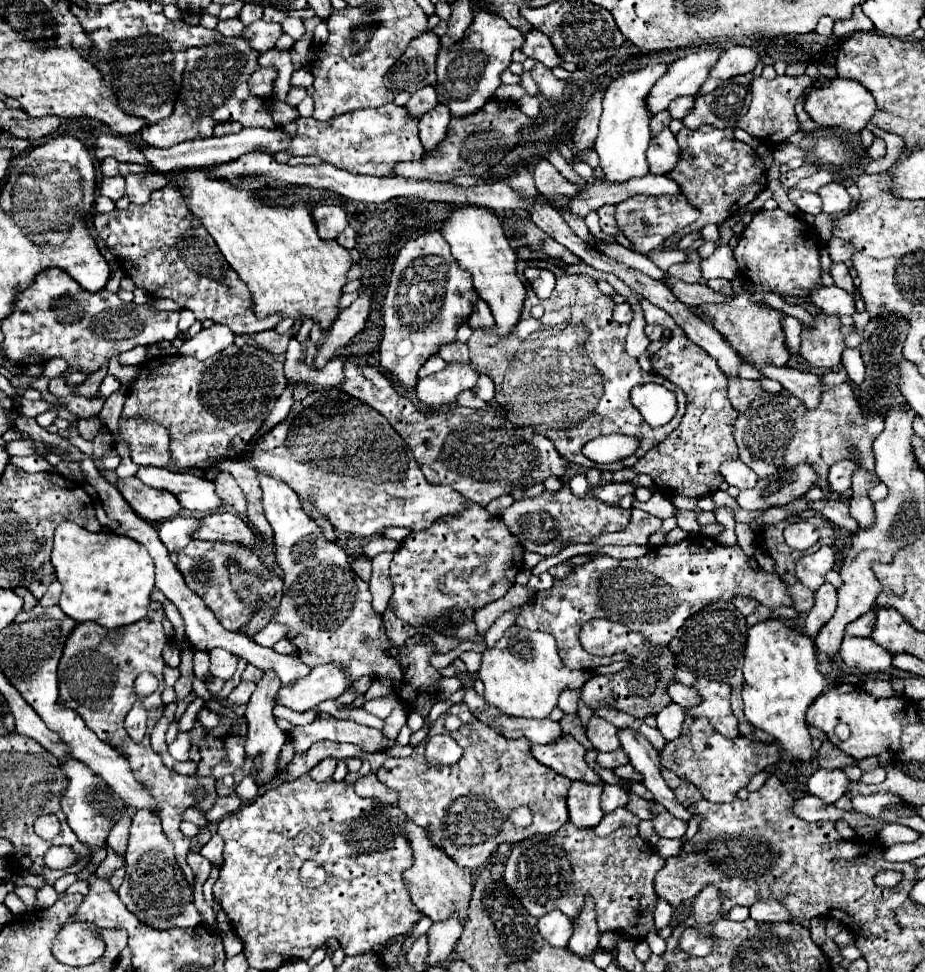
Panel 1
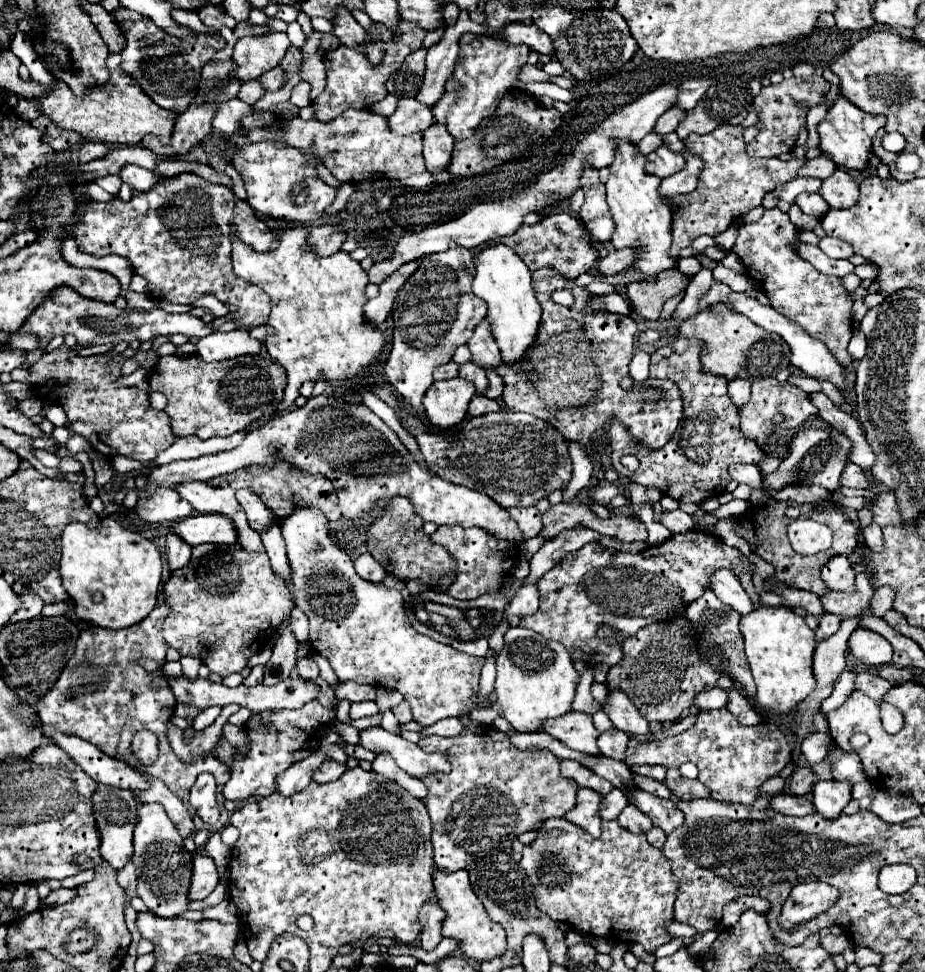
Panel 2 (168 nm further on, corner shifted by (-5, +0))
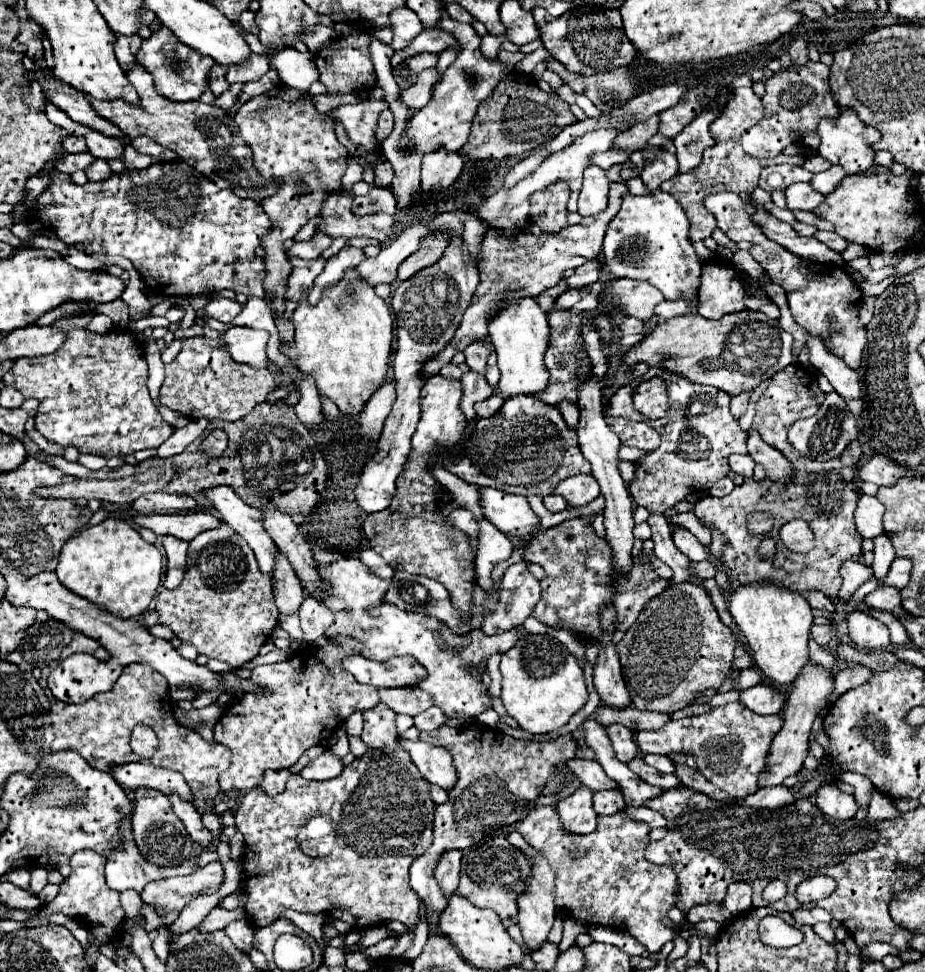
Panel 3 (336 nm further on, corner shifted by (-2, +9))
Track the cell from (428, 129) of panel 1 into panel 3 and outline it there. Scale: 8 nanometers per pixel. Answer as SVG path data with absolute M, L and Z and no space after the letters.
M436 149L432 153L422 155L422 189L424 191L440 191L448 189L460 175L464 167L464 159L456 153Z

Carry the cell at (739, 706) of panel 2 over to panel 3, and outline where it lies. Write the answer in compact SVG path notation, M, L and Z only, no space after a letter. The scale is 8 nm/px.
M754 685L740 693L740 703L758 715L778 713L784 705L784 695L772 685Z

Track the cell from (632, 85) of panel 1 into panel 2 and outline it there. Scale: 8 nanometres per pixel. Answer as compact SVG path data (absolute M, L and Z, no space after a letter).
M617 142L617 154L613 164L609 166L611 174L607 180L607 204L613 214L615 232L611 236L613 248L635 248L637 256L633 260L633 268L657 276L663 270L677 268L677 260L671 258L669 246L671 246L671 228L673 228L673 214L671 204L659 194L661 178L649 176L645 172L647 158L637 152L635 144L629 142Z

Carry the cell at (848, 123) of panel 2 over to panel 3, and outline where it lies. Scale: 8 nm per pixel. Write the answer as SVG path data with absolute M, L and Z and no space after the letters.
M840 109L838 117L822 119L820 125L818 125L818 135L822 139L822 143L818 147L818 153L822 157L826 157L830 163L842 165L848 175L866 173L868 169L872 169L872 163L874 163L872 145L876 141L880 141L880 131L876 127L870 127L870 125L862 123L854 109Z

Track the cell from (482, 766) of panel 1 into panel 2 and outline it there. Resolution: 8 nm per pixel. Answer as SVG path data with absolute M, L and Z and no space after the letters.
M471 724L463 734L453 738L427 736L419 740L419 746L425 752L441 752L451 762L449 774L433 774L429 780L423 780L429 788L429 796L423 800L433 822L433 850L435 850L435 868L445 872L455 872L469 868L477 858L485 856L491 848L505 840L513 840L519 834L531 830L535 824L541 824L549 818L563 818L575 806L577 782L567 780L559 772L559 758L549 750L541 752L523 752L511 744L507 734L493 730L487 724Z

